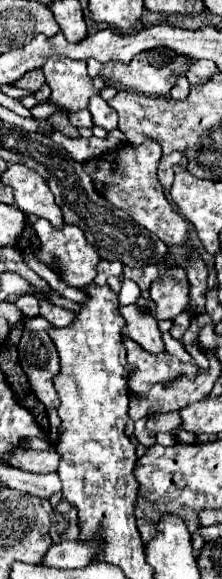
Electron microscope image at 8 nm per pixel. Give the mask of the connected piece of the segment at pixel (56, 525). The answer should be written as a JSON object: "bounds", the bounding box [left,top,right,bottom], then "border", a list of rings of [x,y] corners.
{"bounds":[49,500,79,542],"border":[[[61,500],[53,512],[51,512],[51,526],[49,534],[53,542],[63,542],[63,540],[77,540],[79,536],[79,524],[77,524],[77,508],[73,508],[69,502]]]}

